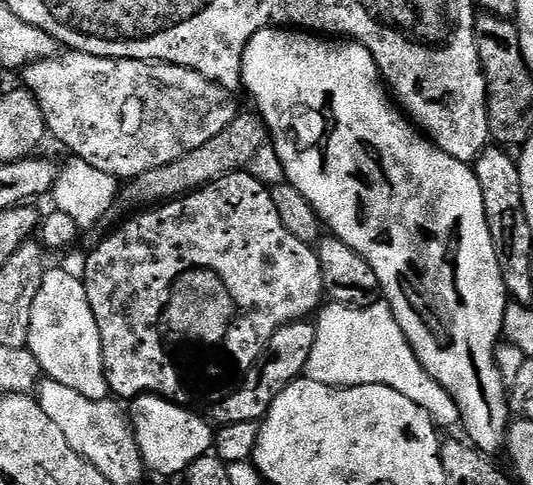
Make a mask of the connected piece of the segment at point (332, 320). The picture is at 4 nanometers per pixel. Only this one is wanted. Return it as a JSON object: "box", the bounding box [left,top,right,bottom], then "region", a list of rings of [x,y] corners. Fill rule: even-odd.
{"box":[305,300,460,428],"region":[[[379,300],[375,306],[361,308],[337,304],[323,305],[316,318],[316,345],[312,348],[312,356],[308,356],[305,377],[329,386],[367,386],[368,384],[387,386],[400,392],[400,396],[408,396],[408,400],[420,404],[439,428],[457,427],[460,422],[456,400],[452,400],[452,396],[446,389],[436,380],[432,380],[432,376],[428,376],[420,360],[416,360],[416,352],[412,352],[400,324],[396,324],[394,313],[382,300]]]}

